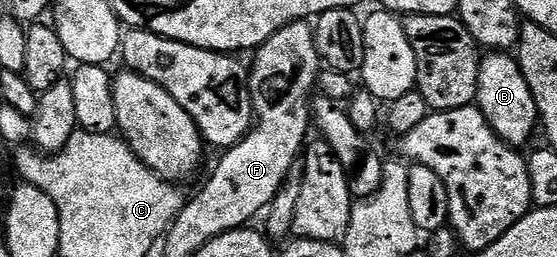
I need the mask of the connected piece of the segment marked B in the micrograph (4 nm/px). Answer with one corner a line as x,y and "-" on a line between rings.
491,51
479,62
479,96
477,107
495,128
495,133
509,145
523,147
531,137
535,125
540,124
539,108
529,91
529,83
521,71
518,60
507,51

